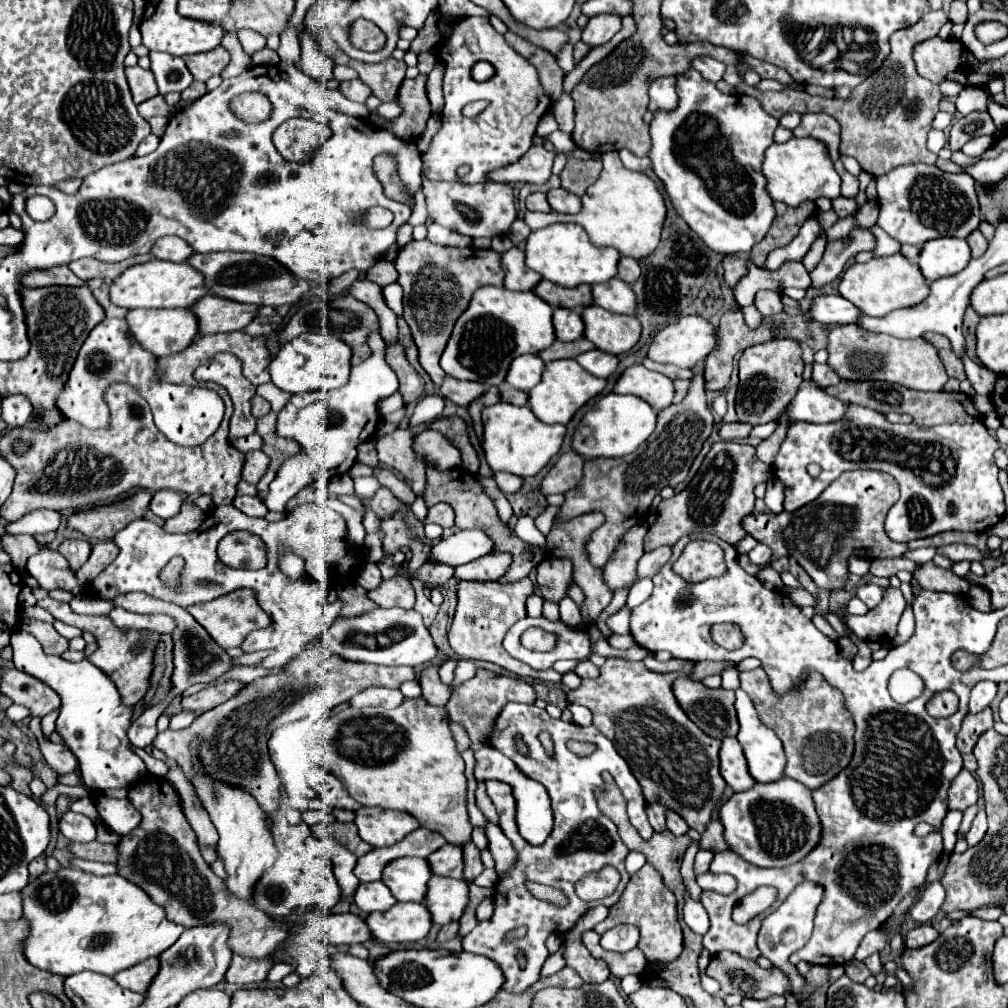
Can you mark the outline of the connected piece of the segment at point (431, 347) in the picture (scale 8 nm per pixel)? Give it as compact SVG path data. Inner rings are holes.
M429 239L407 243L397 259L395 269L399 273L397 283L403 287L403 319L411 327L415 345L419 349L419 363L435 383L441 387L443 369L439 367L439 357L447 345L447 339L453 331L455 319L465 311L471 293L483 285L501 285L503 269L499 265L501 255L493 249L477 249L477 247L441 247L433 245Z

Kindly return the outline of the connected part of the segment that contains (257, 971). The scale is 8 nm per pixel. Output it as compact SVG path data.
M233 955L233 961L225 975L225 981L235 983L237 987L255 987L267 977L271 967L273 967L271 957L259 959L259 961L249 961L239 955Z

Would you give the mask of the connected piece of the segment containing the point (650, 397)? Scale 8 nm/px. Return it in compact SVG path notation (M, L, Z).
M643 365L627 367L619 375L613 391L623 395L637 395L647 401L655 411L665 409L673 401L673 381L661 373L645 369Z

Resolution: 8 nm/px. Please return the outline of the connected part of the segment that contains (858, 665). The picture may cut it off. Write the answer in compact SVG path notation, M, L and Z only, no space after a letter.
M848 627L847 631L849 631L849 638L859 647L857 655L853 657L853 667L855 667L855 671L865 671L865 669L873 663L873 659L871 659L871 649Z

